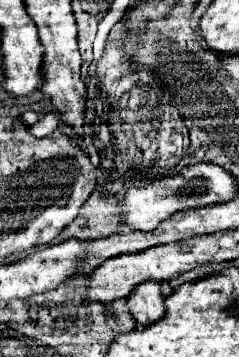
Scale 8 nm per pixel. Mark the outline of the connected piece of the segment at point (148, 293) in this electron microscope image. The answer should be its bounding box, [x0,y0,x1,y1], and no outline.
[128,281,166,325]

